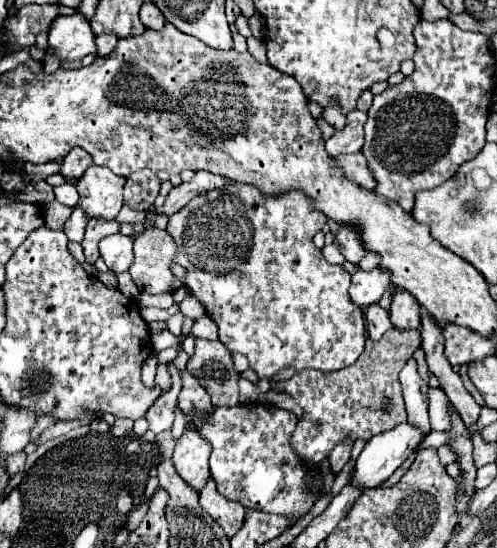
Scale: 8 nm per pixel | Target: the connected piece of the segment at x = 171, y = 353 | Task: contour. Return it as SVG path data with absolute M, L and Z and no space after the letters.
M183 335L179 337L179 343L177 343L177 345L169 347L169 349L163 349L163 351L159 351L159 353L157 353L158 363L159 364L173 363L173 361L175 361L175 357L179 355L179 349L181 349L181 343L183 343Z

